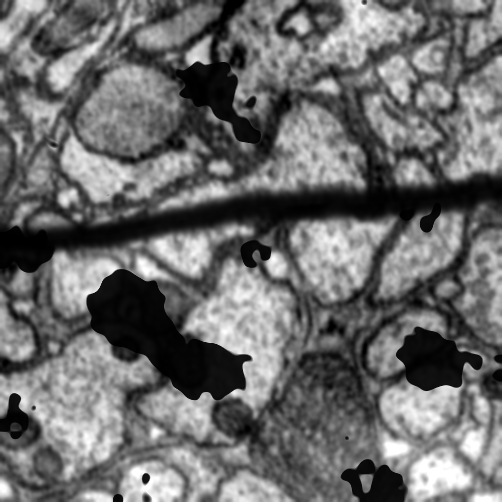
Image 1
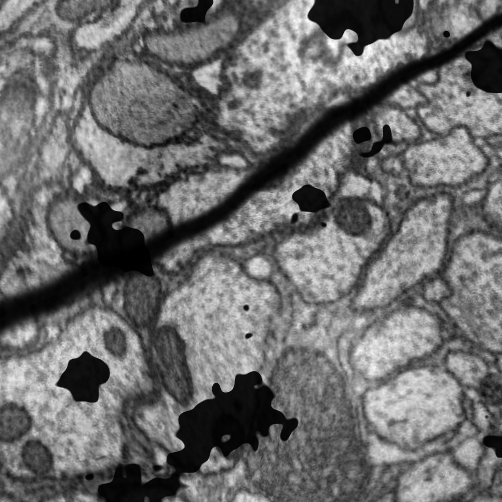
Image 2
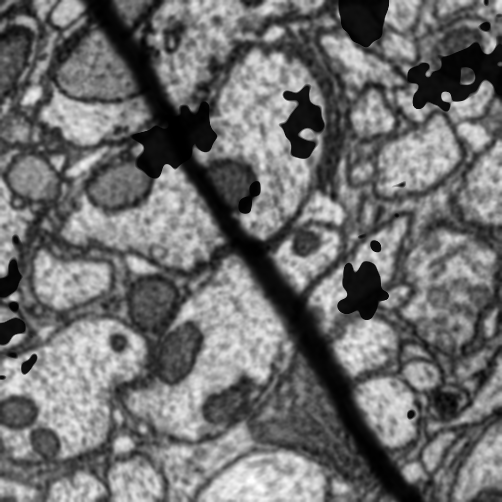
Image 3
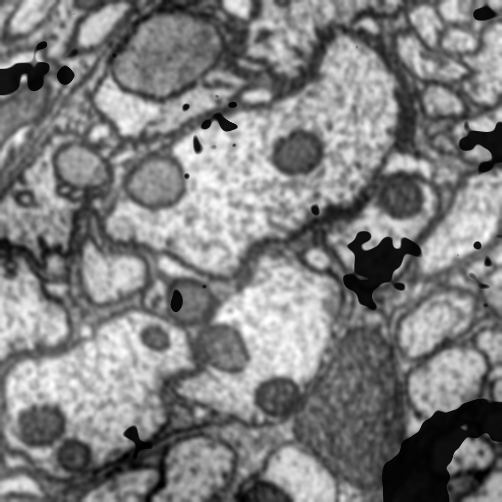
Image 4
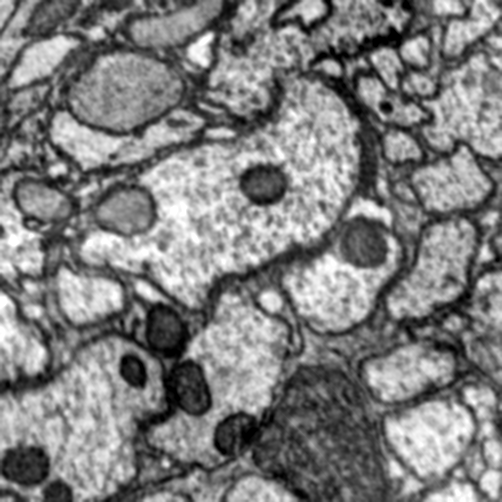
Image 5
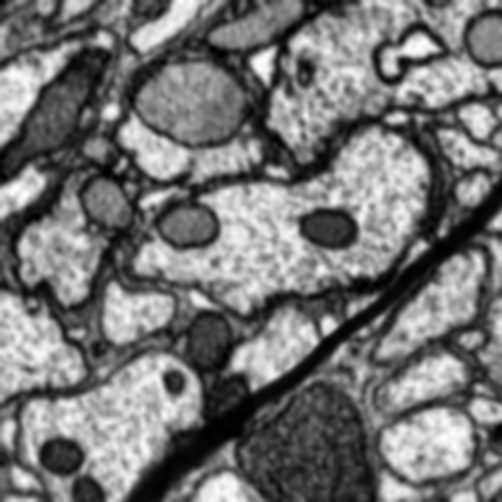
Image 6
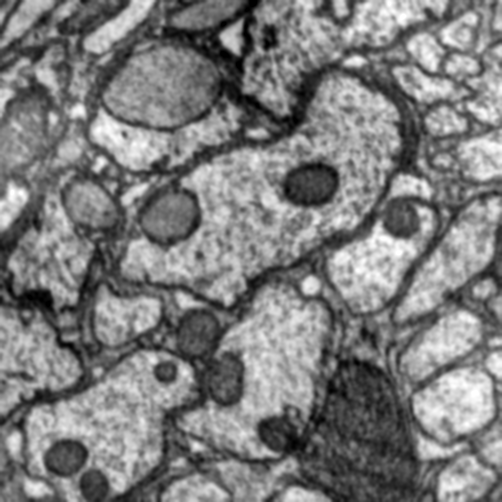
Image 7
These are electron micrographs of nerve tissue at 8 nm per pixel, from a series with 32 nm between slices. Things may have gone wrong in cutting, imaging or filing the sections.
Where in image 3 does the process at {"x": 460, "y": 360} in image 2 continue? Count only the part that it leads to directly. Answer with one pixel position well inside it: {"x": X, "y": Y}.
{"x": 420, "y": 375}

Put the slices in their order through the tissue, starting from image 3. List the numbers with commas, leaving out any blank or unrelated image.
3, 6, 7, 2, 1, 4, 5

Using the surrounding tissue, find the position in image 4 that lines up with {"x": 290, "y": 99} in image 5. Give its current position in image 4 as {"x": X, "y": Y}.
{"x": 331, "y": 57}

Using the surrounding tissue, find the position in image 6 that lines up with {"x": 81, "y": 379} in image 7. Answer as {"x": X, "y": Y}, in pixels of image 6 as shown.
{"x": 84, "y": 381}

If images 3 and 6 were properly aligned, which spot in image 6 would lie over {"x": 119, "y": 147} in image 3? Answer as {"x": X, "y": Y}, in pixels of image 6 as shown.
{"x": 189, "y": 190}

